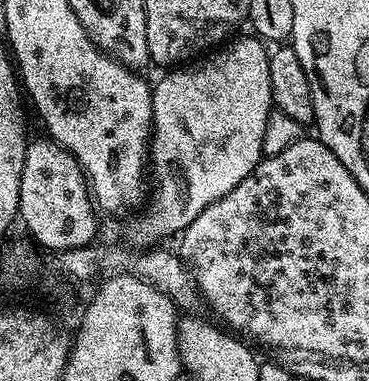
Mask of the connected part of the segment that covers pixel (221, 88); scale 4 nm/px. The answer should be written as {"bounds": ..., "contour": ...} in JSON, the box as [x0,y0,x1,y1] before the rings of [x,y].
{"bounds":[126,34,273,250],"contour":[[[251,34],[234,40],[196,59],[190,66],[164,71],[167,73],[159,81],[154,81],[151,90],[153,118],[149,141],[149,180],[155,185],[152,188],[150,185],[151,201],[144,206],[143,213],[127,224],[126,243],[136,249],[146,250],[160,242],[167,242],[171,235],[182,234],[189,222],[205,210],[205,206],[225,198],[225,194],[229,194],[241,178],[248,176],[264,157],[261,138],[265,136],[265,122],[273,111],[269,48],[262,39]]]}

